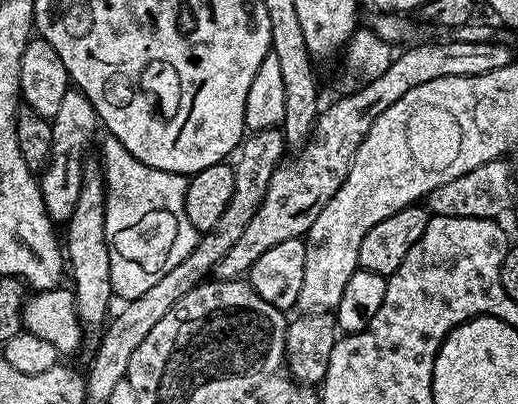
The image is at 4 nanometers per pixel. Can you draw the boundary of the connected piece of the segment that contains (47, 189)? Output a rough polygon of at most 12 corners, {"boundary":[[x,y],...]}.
{"boundary":[[68,87],[50,118],[53,147],[38,178],[52,222],[66,223],[83,186],[83,148],[101,122]]}

